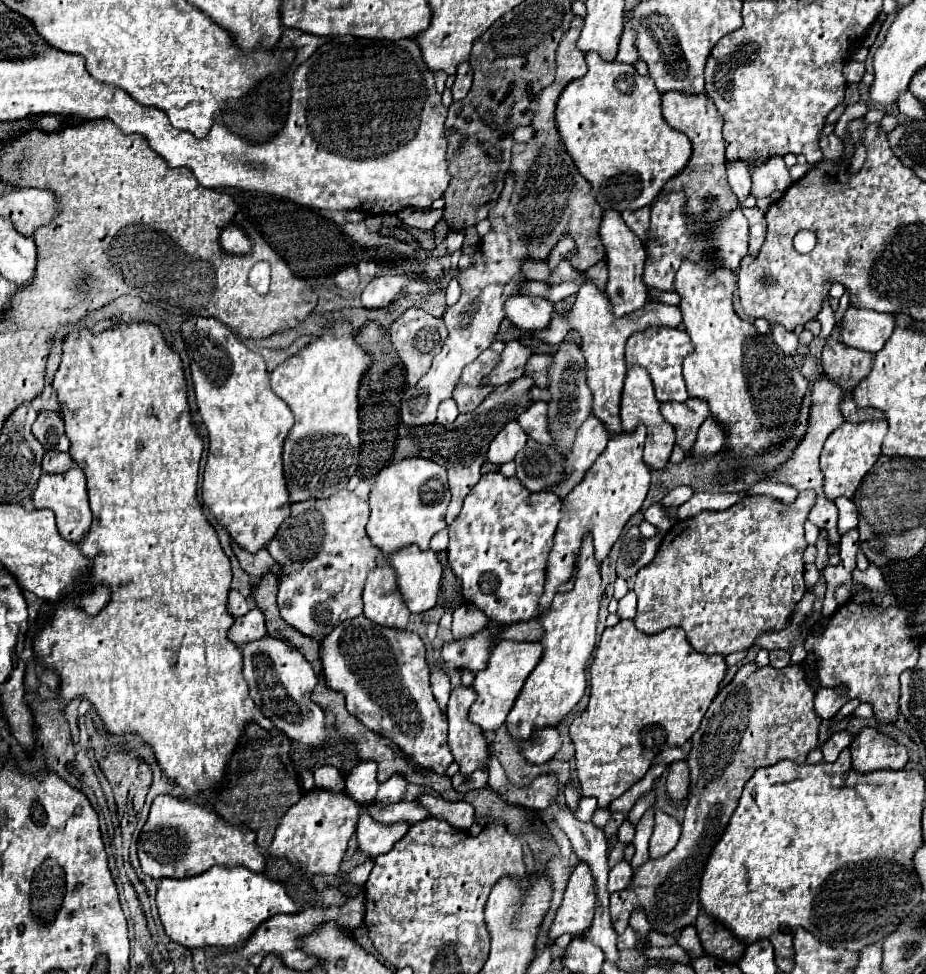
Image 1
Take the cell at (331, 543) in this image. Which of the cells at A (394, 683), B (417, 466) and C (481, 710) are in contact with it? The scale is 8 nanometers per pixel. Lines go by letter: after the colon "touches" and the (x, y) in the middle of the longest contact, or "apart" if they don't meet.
A: touches (341, 622)
B: touches (366, 530)
C: apart

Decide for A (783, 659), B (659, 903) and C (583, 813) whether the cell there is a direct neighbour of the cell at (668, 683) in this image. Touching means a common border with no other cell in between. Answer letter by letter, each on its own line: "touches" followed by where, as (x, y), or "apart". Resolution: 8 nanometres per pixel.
A: apart
B: touches (704, 714)
C: touches (592, 797)

